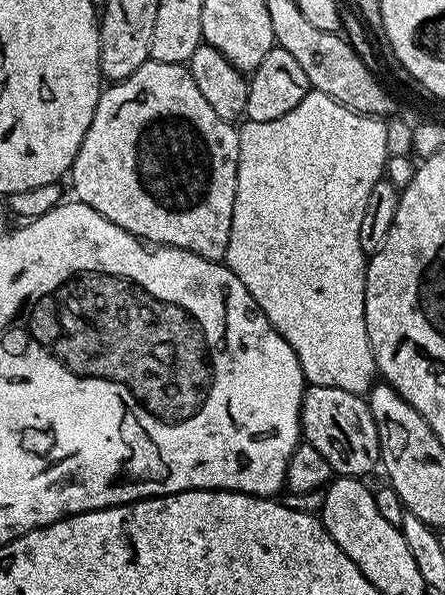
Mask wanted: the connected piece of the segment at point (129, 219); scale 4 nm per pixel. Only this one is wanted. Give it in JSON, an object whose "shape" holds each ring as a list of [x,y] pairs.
{"shape":[[[148,60],[127,79],[102,88],[91,127],[73,158],[74,194],[150,246],[186,249],[208,261],[224,262],[235,211],[240,142],[238,130],[215,115],[185,65]]]}

